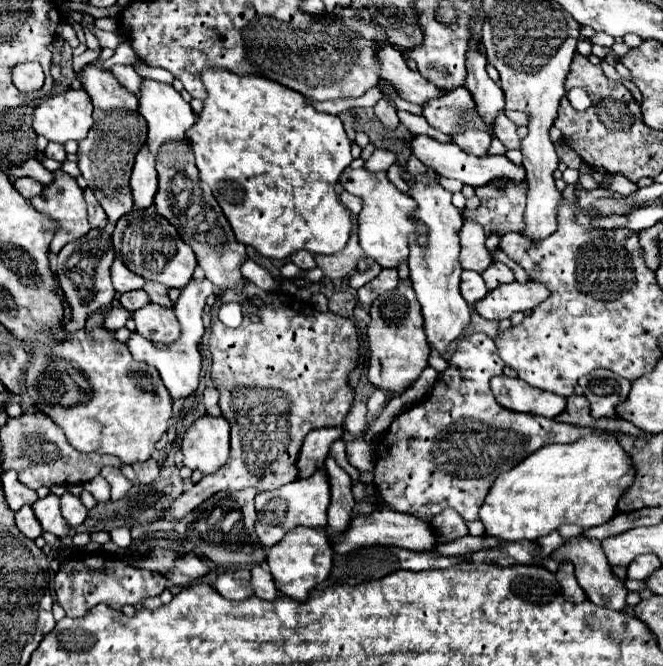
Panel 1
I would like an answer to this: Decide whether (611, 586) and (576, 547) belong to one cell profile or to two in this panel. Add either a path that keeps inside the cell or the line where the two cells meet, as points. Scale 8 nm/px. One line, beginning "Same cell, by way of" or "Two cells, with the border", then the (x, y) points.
Same cell, by way of (606, 575)

